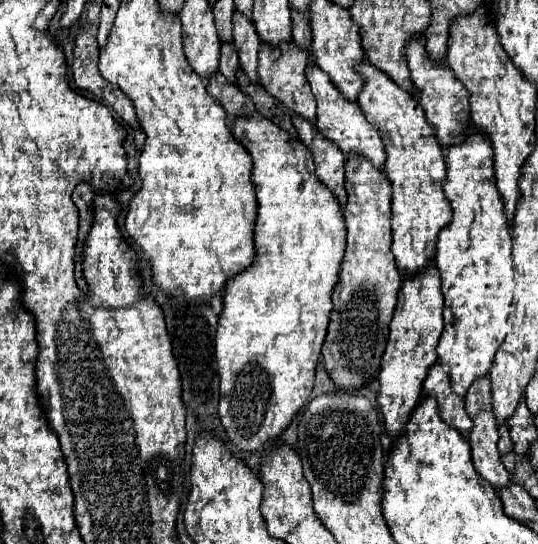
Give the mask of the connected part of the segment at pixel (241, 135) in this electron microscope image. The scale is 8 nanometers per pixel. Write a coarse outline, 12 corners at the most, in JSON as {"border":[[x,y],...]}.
{"border":[[259,112],[255,258],[225,284],[219,416],[257,450],[307,404],[345,252],[311,150]]}

